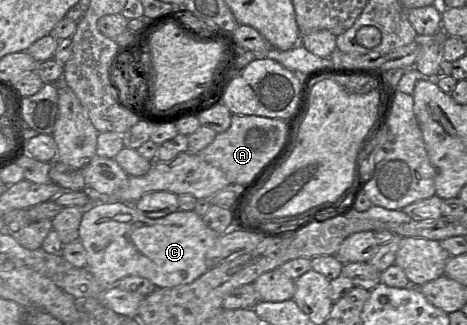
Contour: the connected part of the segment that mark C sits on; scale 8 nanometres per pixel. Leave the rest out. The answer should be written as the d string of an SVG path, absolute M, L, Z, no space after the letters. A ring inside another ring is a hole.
M96 197L95 201L84 209L80 225L78 239L82 243L87 253L87 266L86 268L101 282L101 293L111 286L116 286L116 283L126 276L140 276L148 279L155 285L156 288L171 288L179 285L189 284L199 278L207 270L206 254L208 250L215 244L219 234L209 228L195 211L183 211L178 209L161 218L148 218L134 207L134 203L124 203L117 200L109 200L107 198Z

